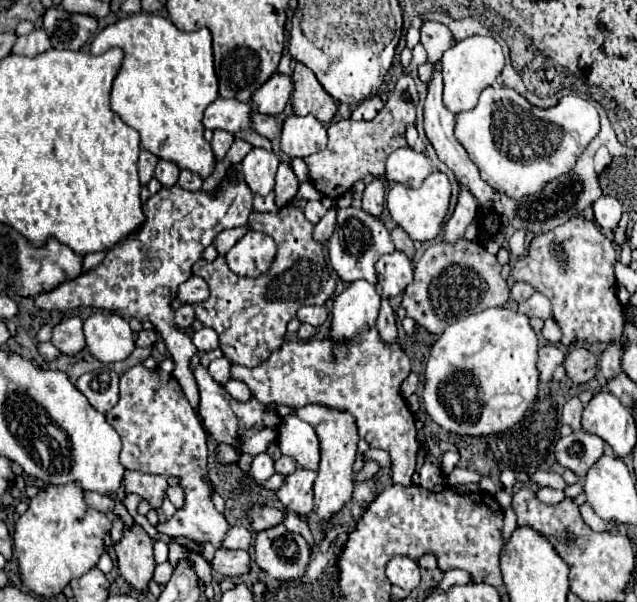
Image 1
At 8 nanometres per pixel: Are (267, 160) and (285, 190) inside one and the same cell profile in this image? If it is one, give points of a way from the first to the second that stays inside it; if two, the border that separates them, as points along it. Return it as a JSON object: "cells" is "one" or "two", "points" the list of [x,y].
{"cells":"two","points":[[274,191],[277,169],[279,163],[282,160]]}

